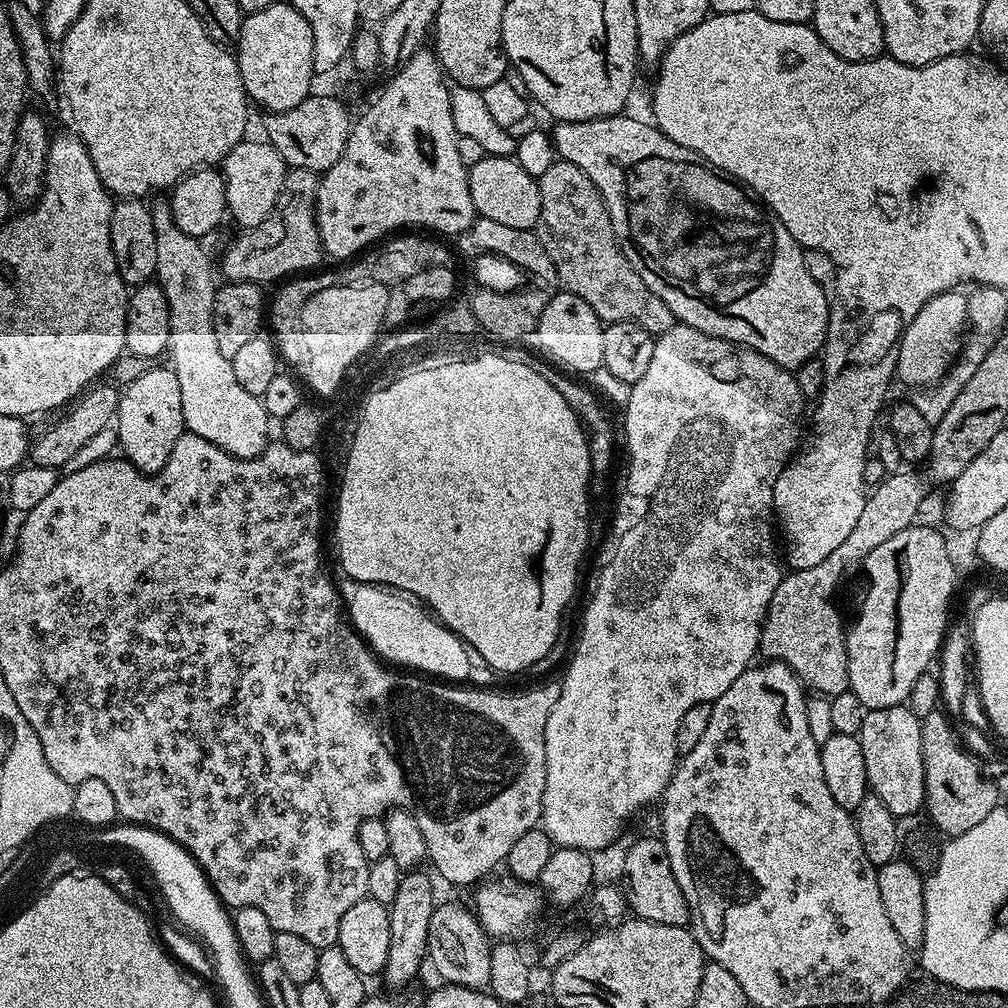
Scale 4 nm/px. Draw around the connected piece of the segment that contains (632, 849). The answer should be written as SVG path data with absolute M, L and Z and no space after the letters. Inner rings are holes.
M659 835L644 836L625 850L622 891L633 917L679 928L689 923L688 903L682 894L682 886L678 886L678 878L674 878L674 870L670 870L670 858Z

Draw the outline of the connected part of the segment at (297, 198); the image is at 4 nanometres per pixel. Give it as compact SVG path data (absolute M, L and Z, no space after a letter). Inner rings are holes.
M289 168L278 194L278 202L274 202L274 210L270 210L270 214L258 222L258 226L241 231L241 236L225 250L220 266L218 262L219 271L220 268L224 271L223 279L267 286L315 269L322 257L320 231L316 225L319 185L320 176L317 173Z

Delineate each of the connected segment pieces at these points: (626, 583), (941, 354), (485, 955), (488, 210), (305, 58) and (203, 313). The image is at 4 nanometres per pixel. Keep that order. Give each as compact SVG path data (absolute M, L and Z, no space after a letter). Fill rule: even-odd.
M677 322L670 330L666 330L661 336L656 337L654 346L654 358L650 358L650 366L642 378L632 385L630 390L630 400L622 408L624 413L624 436L628 439L628 477L624 480L624 493L620 496L620 501L616 504L616 528L620 531L620 537L616 540L616 545L612 548L612 557L604 564L604 569L600 572L600 581L596 584L596 593L592 596L592 601L588 604L588 609L584 612L584 621L580 624L580 637L576 640L576 649L571 649L570 659L563 669L564 680L559 681L560 693L558 702L554 702L554 710L550 710L550 718L546 718L546 790L542 798L542 828L548 833L553 845L561 848L580 848L583 852L596 854L599 848L608 848L620 836L620 831L624 828L624 823L635 814L639 808L644 808L647 804L655 805L663 797L666 786L670 782L672 773L676 770L678 763L678 753L676 750L676 735L678 726L682 722L682 714L690 710L690 706L695 704L706 704L716 700L726 690L730 690L734 678L738 678L757 659L760 650L760 631L764 625L764 615L768 613L770 598L774 598L774 590L778 590L782 579L782 571L772 559L776 556L776 548L772 545L772 528L774 532L774 513L772 511L772 495L774 494L774 482L778 482L778 474L782 474L785 464L796 455L802 444L802 432L800 427L805 427L806 412L804 416L804 404L806 397L800 392L800 387L795 375L787 368L779 368L770 358L758 354L749 348L743 348L740 344L731 344L729 340L714 338L710 334L702 334L702 330L694 330L690 326Z
M953 290L930 298L930 302L918 310L914 322L906 326L896 359L896 376L902 383L913 384L912 388L916 390L935 385L952 367L954 357L961 351L968 323L968 296L962 293Z
M437 903L430 918L428 931L428 955L432 968L446 984L457 984L467 988L488 988L490 982L490 937L480 925L475 911L471 907L463 908L460 904Z
M484 155L482 162L470 165L468 181L477 217L490 218L490 222L498 222L514 230L535 229L538 214L542 210L540 182L537 177L526 174L526 170L522 170L522 166L512 156Z
M277 2L274 6L266 6L266 10L247 13L244 17L244 25L240 27L240 38L235 41L234 55L240 73L244 89L249 101L253 105L261 104L265 113L285 112L294 110L313 91L312 80L312 35L306 18L297 8L292 7L288 2Z
M158 198L158 200L151 205L152 217L154 218L154 232L157 239L157 265L155 266L156 274L155 279L159 284L160 289L163 290L164 295L166 295L168 317L170 318L170 332L171 338L169 340L169 357L172 356L170 360L170 366L175 370L176 375L178 375L178 386L181 387L181 397L182 397L182 412L184 418L184 425L187 431L198 434L199 437L206 438L210 441L212 445L218 446L220 449L226 450L231 456L242 457L248 459L250 457L256 457L258 454L265 451L270 443L270 426L272 426L271 419L268 412L264 408L263 401L252 394L249 394L242 389L242 386L238 383L238 378L234 375L234 368L229 357L222 354L218 347L217 335L214 332L213 326L213 302L216 297L216 281L212 276L212 268L214 272L214 266L210 264L210 260L201 244L203 244L197 237L190 236L178 229L177 224L174 222L171 203L167 200L160 200L164 198Z

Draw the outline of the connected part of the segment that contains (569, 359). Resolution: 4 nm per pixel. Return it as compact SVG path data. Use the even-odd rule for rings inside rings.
M563 290L557 291L557 293L557 296L549 295L546 310L542 310L536 323L534 339L540 343L540 348L545 353L540 352L553 365L572 374L580 374L576 372L591 374L604 363L602 334L605 325L598 318L598 314L594 314L594 310L590 310L590 306L586 306L586 302L582 302L582 298Z

